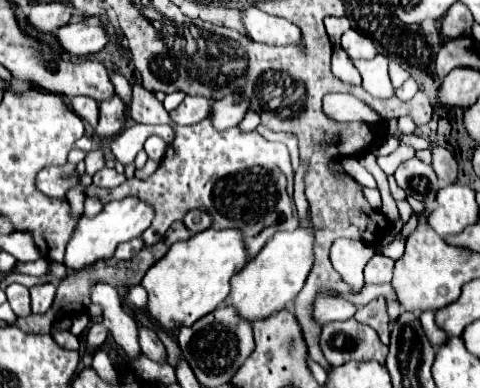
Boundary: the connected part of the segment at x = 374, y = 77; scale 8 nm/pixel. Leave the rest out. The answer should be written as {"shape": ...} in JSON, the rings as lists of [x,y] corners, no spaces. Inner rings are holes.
{"shape":[[[377,55],[371,61],[355,61],[361,77],[363,77],[363,87],[379,99],[389,99],[395,95],[395,89],[391,85],[387,65],[389,61],[383,55]]]}

